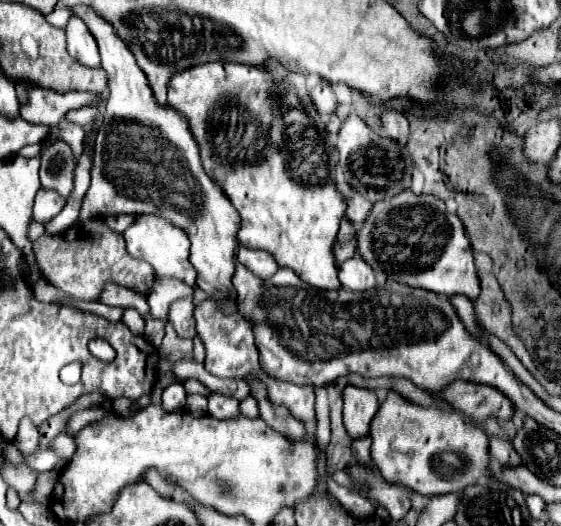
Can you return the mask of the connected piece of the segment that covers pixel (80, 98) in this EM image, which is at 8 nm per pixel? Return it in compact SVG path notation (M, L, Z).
M28 84L32 92L28 92L28 100L20 102L20 114L30 124L44 124L54 128L70 110L76 110L88 102L98 100L98 94L88 92L56 92L50 88L40 88Z

